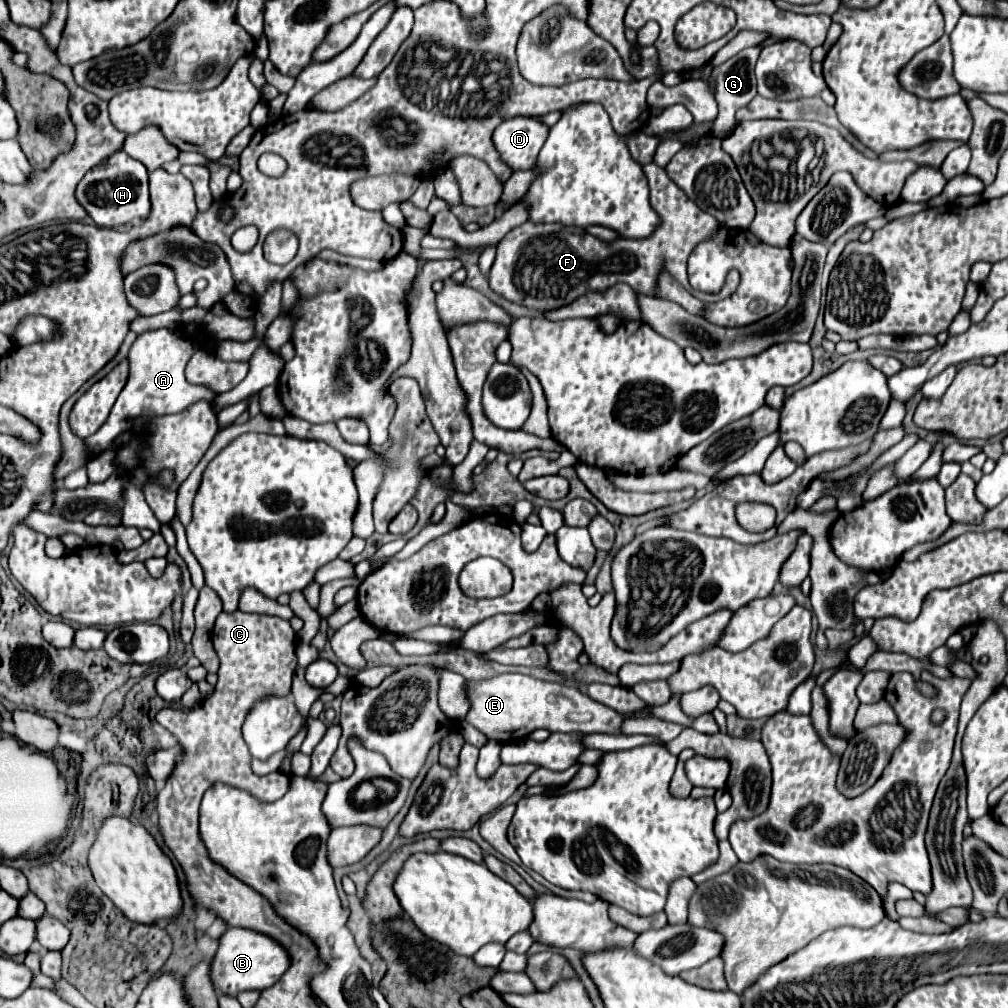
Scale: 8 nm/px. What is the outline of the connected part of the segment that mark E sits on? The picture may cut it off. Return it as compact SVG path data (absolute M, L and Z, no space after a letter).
M501 674L489 680L467 680L465 694L471 702L465 720L479 732L483 732L487 738L493 738L497 742L517 740L539 728L569 734L619 734L619 724L623 720L621 714L605 708L603 704L595 704L595 700L591 700L577 688L535 680L523 674Z

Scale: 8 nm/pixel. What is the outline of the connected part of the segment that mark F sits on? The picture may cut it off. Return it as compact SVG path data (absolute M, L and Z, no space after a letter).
M655 162L645 164L643 172L651 190L651 206L661 216L661 226L653 236L645 240L619 236L613 242L603 242L577 226L527 220L507 232L507 238L503 238L497 246L497 258L489 270L489 284L493 292L537 312L545 312L571 304L577 296L589 290L605 290L617 280L629 284L637 294L651 296L663 268L691 292L693 288L687 280L687 256L695 244L705 240L717 228L719 222L699 210Z

